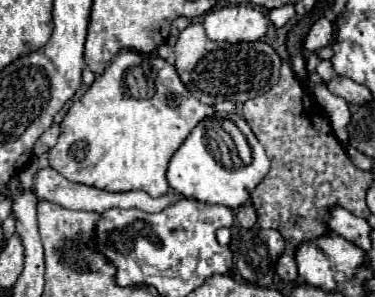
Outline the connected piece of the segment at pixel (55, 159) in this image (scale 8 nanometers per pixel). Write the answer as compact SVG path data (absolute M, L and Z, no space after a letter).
M122 49L108 69L94 79L90 89L70 105L68 113L60 123L58 143L48 151L50 167L70 181L92 185L106 191L132 191L140 189L152 197L160 197L170 191L166 181L166 169L172 155L190 135L190 131L208 115L214 113L212 105L198 101L180 81L176 67L156 53L146 55L130 49Z

